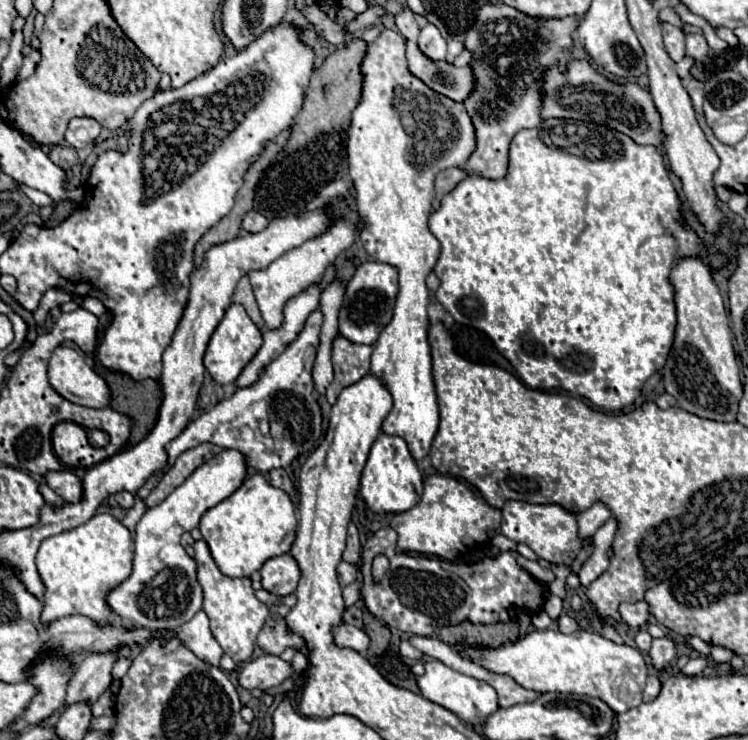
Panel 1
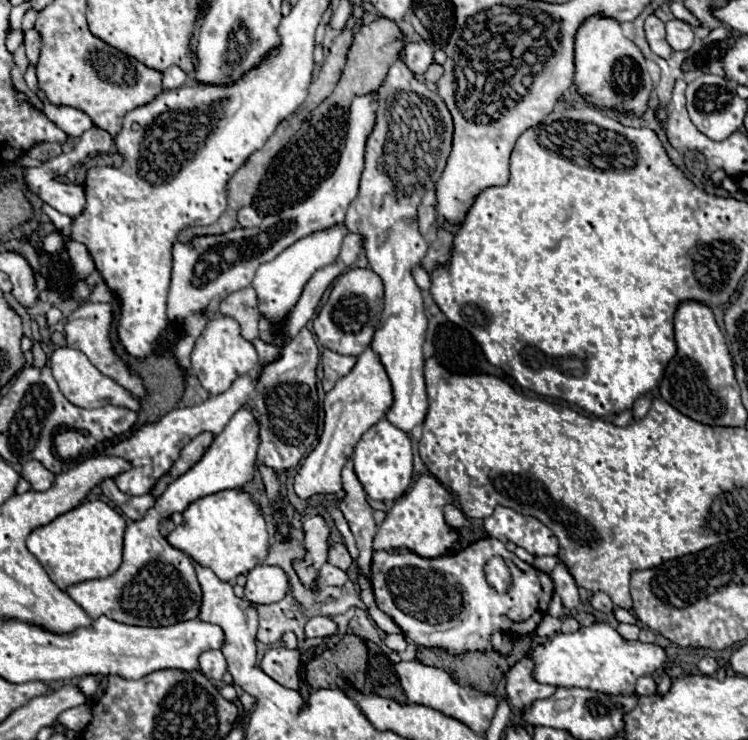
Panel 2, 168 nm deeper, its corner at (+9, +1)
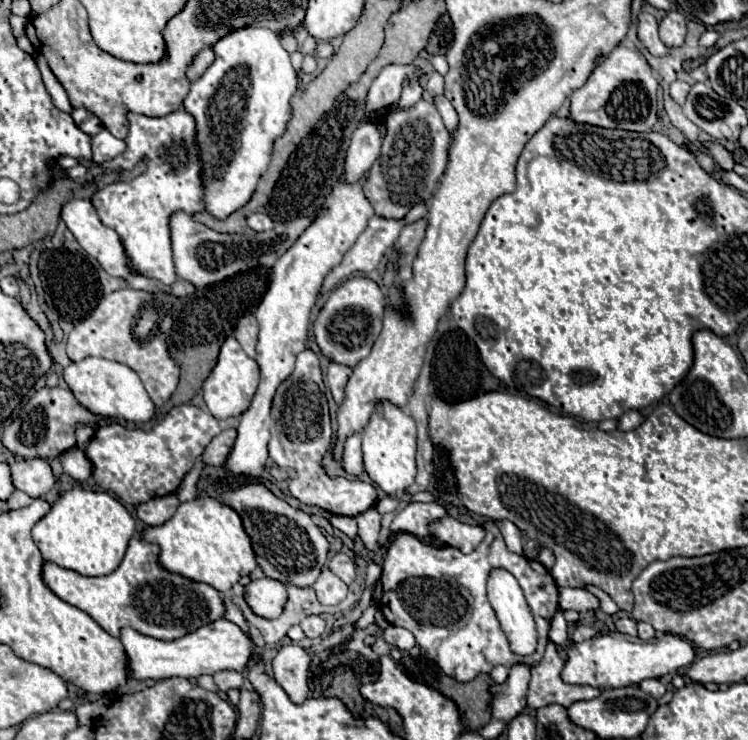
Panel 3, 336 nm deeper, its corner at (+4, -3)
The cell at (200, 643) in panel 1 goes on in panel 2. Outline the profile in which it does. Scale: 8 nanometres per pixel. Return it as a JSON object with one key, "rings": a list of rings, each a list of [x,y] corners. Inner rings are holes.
{"rings":[[[206,651],[200,655],[200,671],[214,681],[222,681],[222,675],[228,671],[228,663],[220,651]]]}

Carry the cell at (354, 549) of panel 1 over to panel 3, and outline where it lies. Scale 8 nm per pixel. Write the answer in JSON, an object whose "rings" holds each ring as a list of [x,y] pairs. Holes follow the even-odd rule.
{"rings":[[[337,553],[331,561],[329,561],[329,569],[343,581],[343,583],[353,583],[355,579],[355,563],[349,555],[345,553]]]}

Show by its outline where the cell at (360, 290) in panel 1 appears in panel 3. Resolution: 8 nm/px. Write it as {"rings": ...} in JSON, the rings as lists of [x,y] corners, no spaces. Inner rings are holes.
{"rings":[[[351,277],[341,283],[323,305],[319,317],[315,319],[315,337],[323,355],[335,363],[355,367],[363,357],[371,353],[373,343],[381,331],[381,321],[385,315],[387,297],[381,287],[369,277]]]}

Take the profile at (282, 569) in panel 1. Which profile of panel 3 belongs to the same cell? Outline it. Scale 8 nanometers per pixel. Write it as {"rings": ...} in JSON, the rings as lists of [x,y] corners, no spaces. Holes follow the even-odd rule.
{"rings":[[[263,577],[245,587],[245,601],[257,615],[275,619],[287,603],[287,587],[281,581]]]}

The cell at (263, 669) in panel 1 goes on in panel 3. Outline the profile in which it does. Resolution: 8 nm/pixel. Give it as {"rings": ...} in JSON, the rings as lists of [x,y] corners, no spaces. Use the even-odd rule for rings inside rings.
{"rings":[[[285,645],[285,647],[281,647],[279,653],[273,659],[273,677],[285,689],[289,699],[295,701],[295,703],[303,703],[310,694],[307,682],[307,679],[309,679],[309,663],[311,663],[311,657],[299,645]]]}

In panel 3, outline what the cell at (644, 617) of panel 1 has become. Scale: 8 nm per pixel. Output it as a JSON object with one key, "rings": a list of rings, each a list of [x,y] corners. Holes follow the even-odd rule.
{"rings":[[[559,589],[559,607],[575,611],[595,611],[599,609],[599,599],[587,589]]]}

